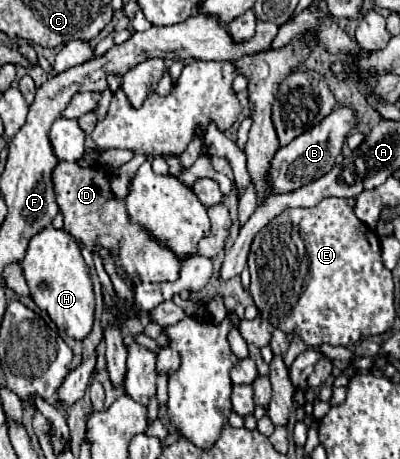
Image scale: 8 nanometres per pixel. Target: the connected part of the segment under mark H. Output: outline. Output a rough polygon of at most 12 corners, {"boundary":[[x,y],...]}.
{"boundary":[[49,225],[23,269],[35,305],[69,337],[93,327],[89,267],[75,239]]}

